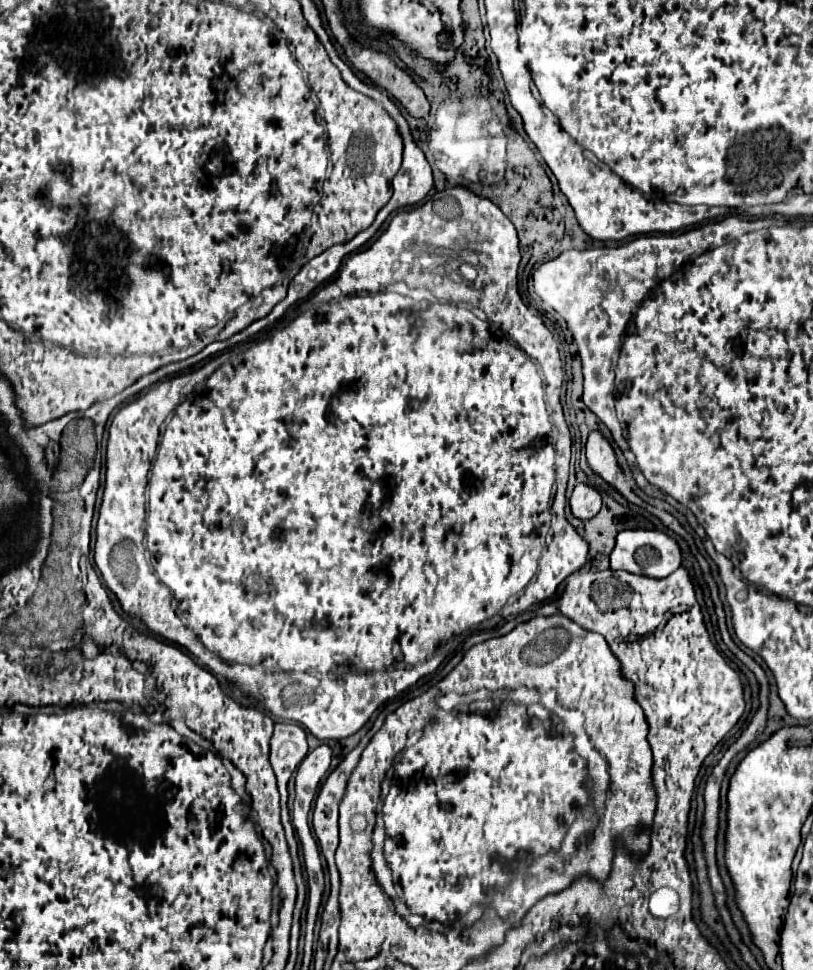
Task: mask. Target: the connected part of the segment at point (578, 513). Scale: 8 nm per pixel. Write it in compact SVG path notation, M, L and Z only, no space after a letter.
M576 484L572 496L570 496L570 508L572 514L580 520L594 518L602 508L602 496L596 488L588 484Z

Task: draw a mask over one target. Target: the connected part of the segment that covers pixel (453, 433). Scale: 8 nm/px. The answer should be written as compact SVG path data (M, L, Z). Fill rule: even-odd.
M452 186L446 190L438 190L434 194L434 198L426 200L420 206L414 206L410 210L402 210L398 212L390 226L380 234L380 238L362 252L356 252L352 256L348 256L342 264L342 268L338 270L336 278L328 284L324 284L318 292L311 295L307 300L303 301L300 306L296 306L283 321L280 326L274 330L272 336L264 338L262 342L250 346L246 352L238 352L242 356L238 356L236 360L222 364L218 368L214 368L202 382L194 382L194 372L188 374L178 374L172 378L164 378L162 382L152 386L142 396L138 396L136 400L124 404L112 424L110 424L110 436L108 436L108 446L106 446L106 484L104 484L104 498L102 498L102 506L100 506L100 516L98 516L98 526L96 526L96 556L94 562L106 582L106 586L114 592L114 596L122 602L122 610L134 618L140 620L148 632L172 642L172 644L180 644L184 646L194 658L198 658L198 662L208 668L210 672L214 672L216 676L224 678L230 686L232 686L232 696L236 700L242 700L248 706L258 706L258 708L266 708L266 712L270 712L276 718L284 718L284 720L294 720L298 724L302 724L306 730L310 730L316 738L320 740L328 740L328 738L348 738L352 734L356 734L370 718L372 714L388 700L394 700L396 696L400 696L406 688L414 686L422 676L432 674L446 656L452 654L454 644L460 644L460 634L464 634L470 626L480 624L496 614L501 614L502 609L511 604L511 616L516 616L548 598L552 598L558 590L558 586L576 570L580 570L586 562L588 562L588 542L570 526L570 522L566 519L565 507L567 504L566 489L569 478L569 465L571 459L571 435L566 422L564 422L564 414L562 414L562 406L560 406L560 386L562 386L562 358L559 352L559 343L557 339L550 334L550 330L546 328L542 315L535 309L527 308L522 302L520 294L518 294L518 286L516 286L516 272L518 272L518 264L521 261L521 253L519 248L519 239L516 236L516 228L514 224L502 214L502 210L488 198L482 198L478 194L474 194L472 190L468 190L466 186ZM424 556L430 558L430 566L424 566ZM474 614L482 614L482 620L478 622L478 618Z

